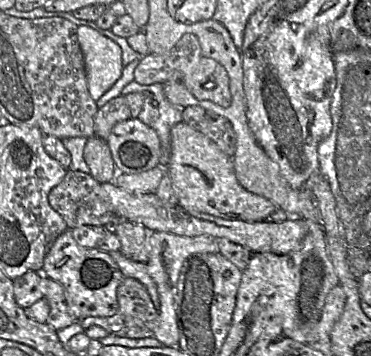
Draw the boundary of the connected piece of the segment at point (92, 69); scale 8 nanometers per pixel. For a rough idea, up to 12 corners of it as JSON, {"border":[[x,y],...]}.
{"border":[[88,26],[77,37],[96,102],[122,74],[122,49]]}

